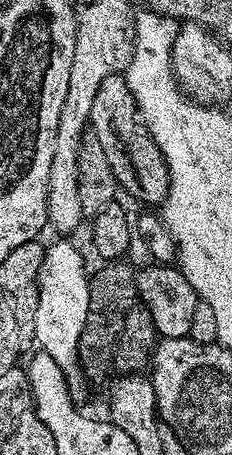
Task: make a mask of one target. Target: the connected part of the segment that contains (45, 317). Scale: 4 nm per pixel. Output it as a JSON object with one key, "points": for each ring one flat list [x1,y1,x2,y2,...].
{"points":[[55,239,50,246,46,246,43,254,43,265,39,269,37,284,39,298,37,299,36,319,33,338,42,352,53,355,57,367,61,367,65,384,71,393,72,402,79,403,83,392,87,389,88,378,80,364,78,341,83,326,85,326,86,312,89,310,89,269,83,266,83,257,71,239]]}

